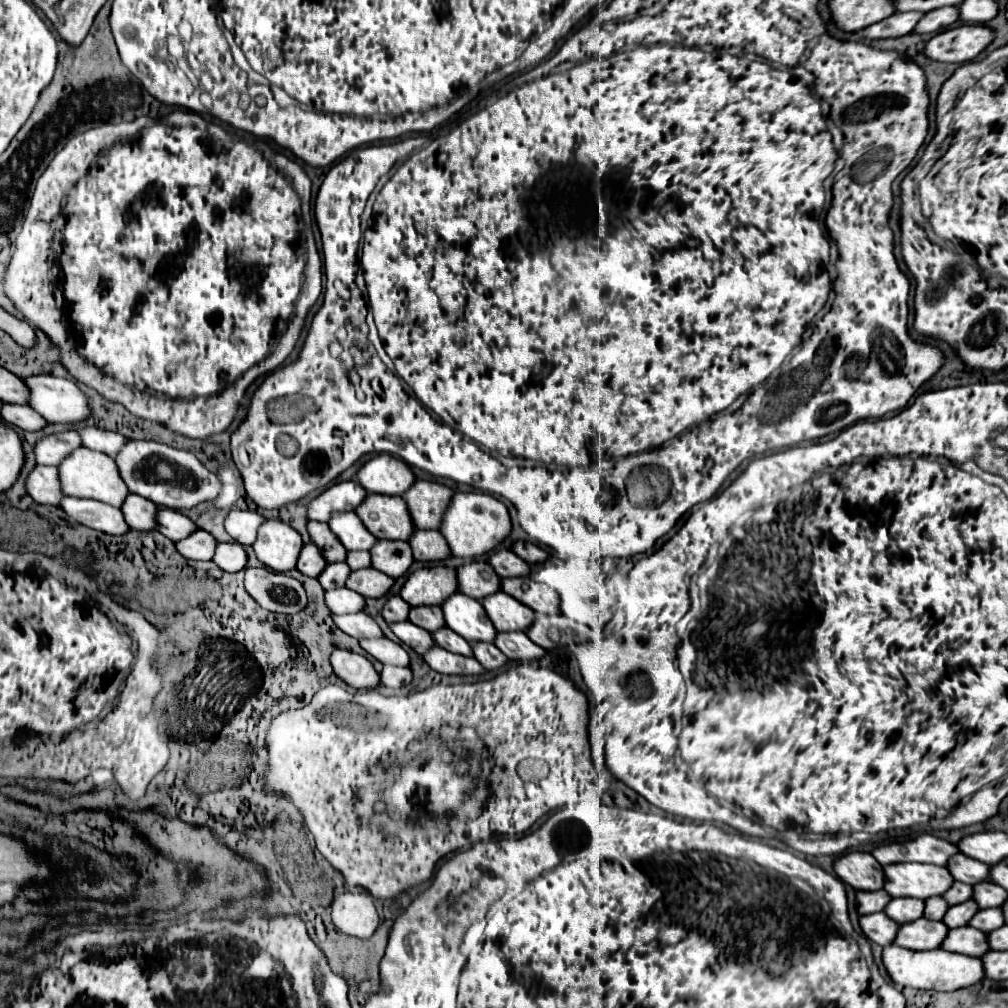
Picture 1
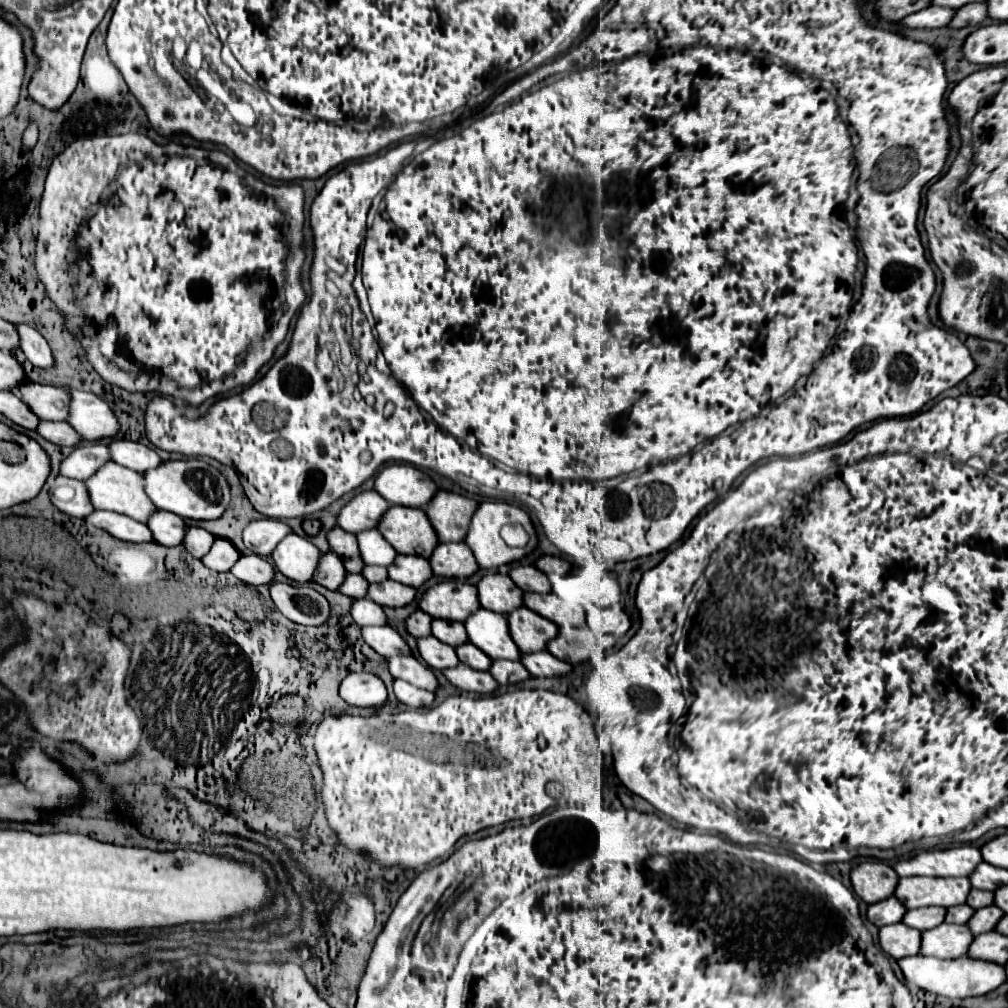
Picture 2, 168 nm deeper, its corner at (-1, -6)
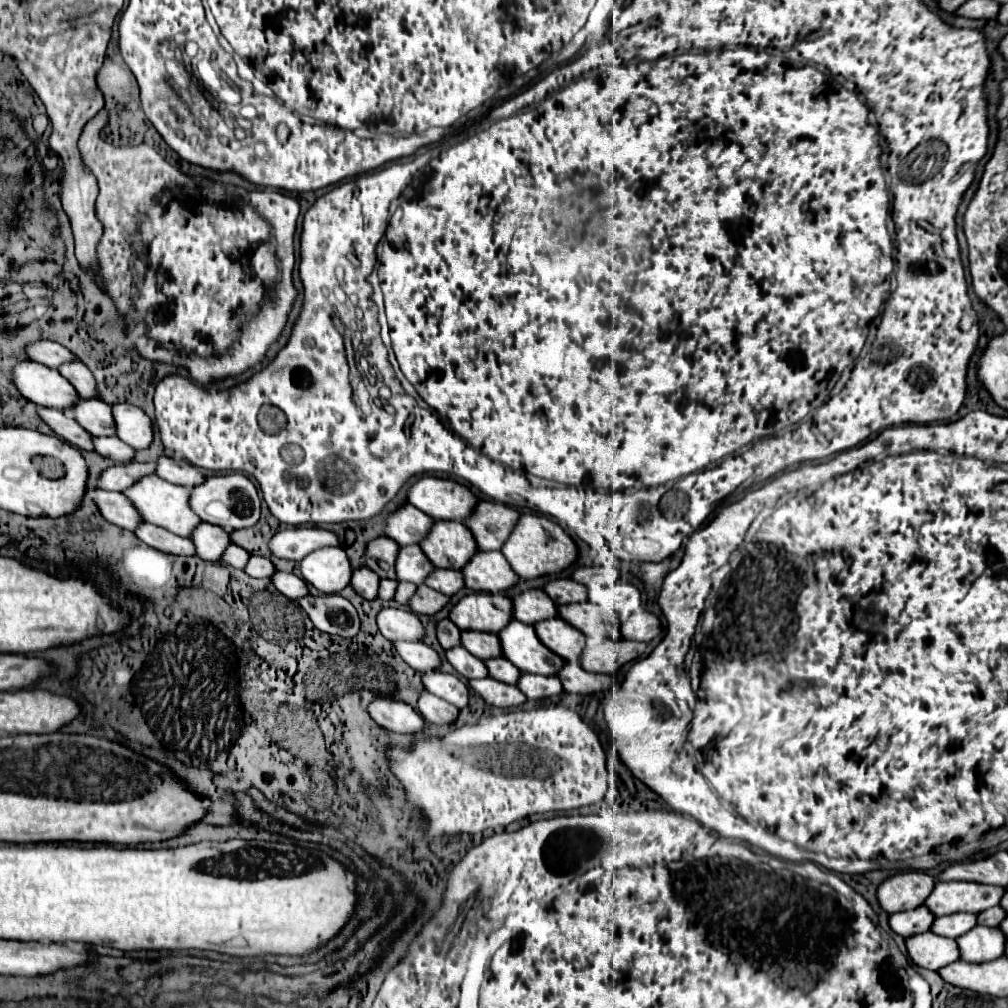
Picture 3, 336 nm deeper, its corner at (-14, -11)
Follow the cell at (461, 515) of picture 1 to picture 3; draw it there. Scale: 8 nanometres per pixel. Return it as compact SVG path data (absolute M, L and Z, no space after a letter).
M523 513L515 523L509 539L503 543L501 553L507 557L511 569L521 579L535 579L549 573L559 573L569 567L577 557L577 547L573 539L551 519L535 513Z

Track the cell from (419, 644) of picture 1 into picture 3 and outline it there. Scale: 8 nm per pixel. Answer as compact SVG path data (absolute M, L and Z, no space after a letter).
M453 647L449 651L445 651L447 661L457 669L457 673L461 673L467 679L481 679L487 677L487 667L481 659L473 657L469 651L465 651L465 647Z

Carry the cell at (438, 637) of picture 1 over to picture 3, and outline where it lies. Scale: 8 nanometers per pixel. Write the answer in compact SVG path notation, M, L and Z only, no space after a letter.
M495 657L495 659L487 659L485 661L485 667L489 671L489 675L497 681L503 681L503 683L509 683L509 685L515 685L517 679L519 679L519 669L507 661L505 657Z

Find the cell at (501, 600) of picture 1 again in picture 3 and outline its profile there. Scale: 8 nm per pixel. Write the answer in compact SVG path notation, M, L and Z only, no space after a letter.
M559 617L553 619L545 619L533 625L535 633L539 637L539 641L551 649L555 655L559 655L561 659L565 659L567 663L577 663L581 657L581 651L585 647L585 635L571 627L569 623L565 623Z

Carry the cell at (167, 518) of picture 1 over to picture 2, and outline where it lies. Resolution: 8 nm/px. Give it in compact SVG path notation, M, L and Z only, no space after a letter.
M186 528L186 540L184 540L184 548L194 554L196 558L202 558L206 552L210 552L212 544L214 544L214 536L210 536L208 532L204 532L202 528Z

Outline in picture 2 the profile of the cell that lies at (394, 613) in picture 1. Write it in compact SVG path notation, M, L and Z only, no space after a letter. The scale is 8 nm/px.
M416 610L416 612L406 620L408 632L410 632L412 636L416 636L416 638L430 636L430 634L432 634L430 624L432 624L432 616L428 616L428 614L422 612L422 610Z

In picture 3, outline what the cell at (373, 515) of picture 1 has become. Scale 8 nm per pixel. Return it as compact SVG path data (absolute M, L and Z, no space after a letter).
M435 521L419 547L435 567L461 569L477 551L471 531L461 521Z

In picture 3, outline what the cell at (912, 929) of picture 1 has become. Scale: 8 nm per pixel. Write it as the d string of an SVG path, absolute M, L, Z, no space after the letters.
M973 927L967 935L959 935L959 959L967 963L985 963L1003 955L1007 937L997 927Z

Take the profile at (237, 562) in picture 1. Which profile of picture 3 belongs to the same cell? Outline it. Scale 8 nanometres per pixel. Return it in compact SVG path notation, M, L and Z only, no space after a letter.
M275 571L269 579L273 581L275 589L277 589L279 593L283 593L285 597L289 597L289 599L299 599L299 597L303 597L303 595L309 593L309 591L307 591L307 583L305 583L301 577L293 575L293 573Z

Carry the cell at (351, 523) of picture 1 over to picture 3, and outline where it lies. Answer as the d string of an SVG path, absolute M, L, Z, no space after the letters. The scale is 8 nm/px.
M419 545L399 547L395 559L395 573L399 581L411 581L415 585L421 585L433 569L433 563L429 563Z

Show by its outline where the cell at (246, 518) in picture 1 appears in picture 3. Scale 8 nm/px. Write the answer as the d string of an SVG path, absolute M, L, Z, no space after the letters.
M297 527L275 533L269 541L269 551L281 559L301 561L307 553L329 545L339 545L335 533L317 527Z

